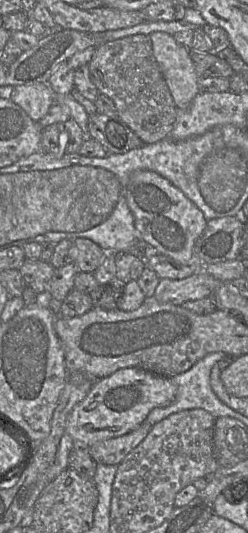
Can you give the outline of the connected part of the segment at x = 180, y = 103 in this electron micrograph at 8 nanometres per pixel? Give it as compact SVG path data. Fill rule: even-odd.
M150 35L154 57L178 109L186 109L201 92L199 77L191 59L191 50L177 43L173 35Z

